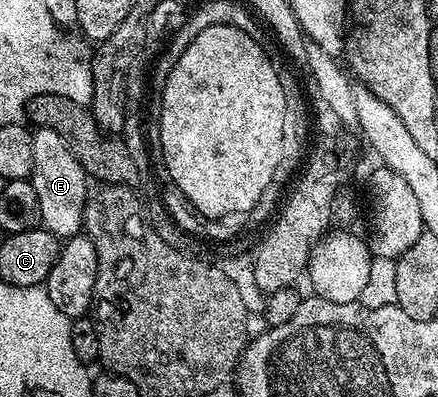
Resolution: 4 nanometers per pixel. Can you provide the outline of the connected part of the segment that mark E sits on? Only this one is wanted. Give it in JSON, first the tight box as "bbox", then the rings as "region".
{"bbox":[31,128,90,240],"region":[[[50,128],[36,130],[32,135],[34,148],[34,168],[31,182],[34,192],[38,192],[38,206],[42,208],[42,226],[61,240],[75,238],[84,230],[84,206],[88,203],[90,175],[84,171],[84,165],[70,152],[70,148]]]}

